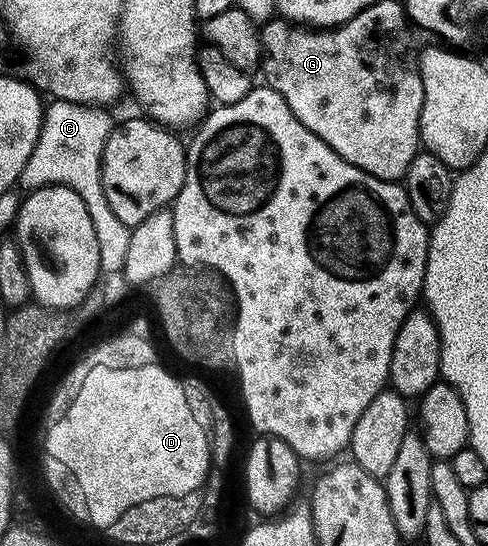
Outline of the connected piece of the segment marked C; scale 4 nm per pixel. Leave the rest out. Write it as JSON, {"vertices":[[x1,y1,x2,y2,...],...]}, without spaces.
{"vertices":[[61,99,52,100,44,108,42,131,39,133,33,154,25,163,17,182,22,192,42,189,49,185,63,185,81,196,85,211,93,223,97,234,97,255,99,267,104,274,122,274,125,267,125,254,129,251,129,235,132,226,117,219,109,199,105,199,104,185,100,179,100,163,103,161,104,145,113,128,110,113,102,106,75,104]]}

